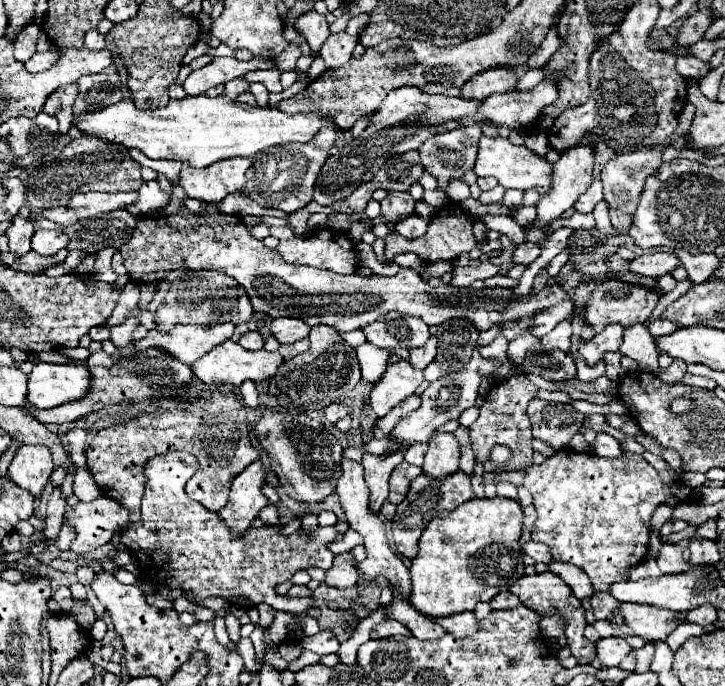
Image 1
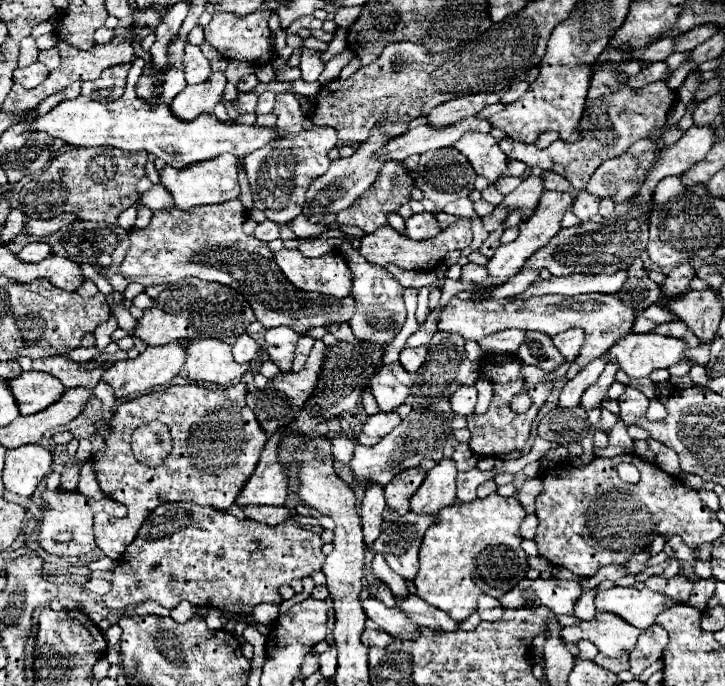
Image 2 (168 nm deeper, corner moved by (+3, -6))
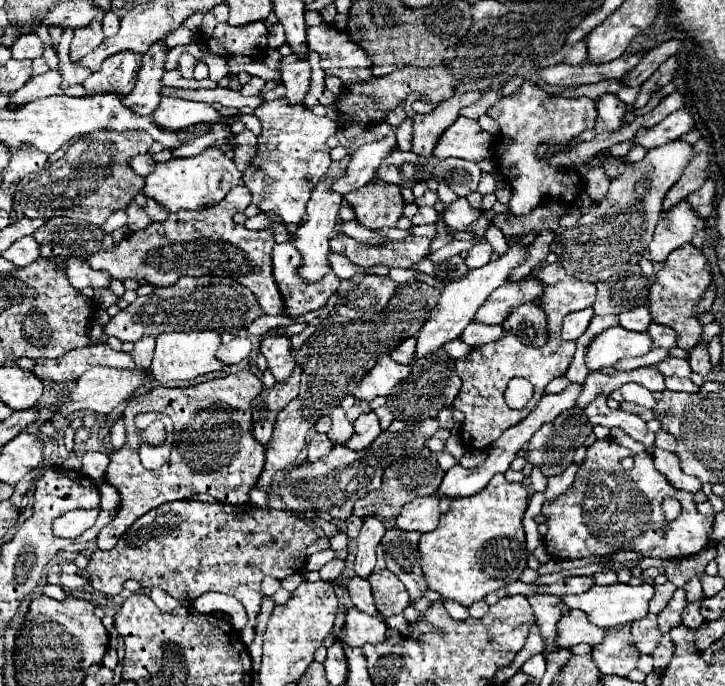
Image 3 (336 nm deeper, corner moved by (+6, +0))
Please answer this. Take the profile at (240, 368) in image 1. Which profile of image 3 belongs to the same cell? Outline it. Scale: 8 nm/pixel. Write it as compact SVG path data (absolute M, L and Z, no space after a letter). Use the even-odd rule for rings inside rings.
M203 330L203 332L171 332L171 334L159 334L157 336L157 346L153 352L153 362L151 362L151 374L157 382L165 384L169 380L193 380L201 374L223 370L225 366L217 362L215 352L221 344L221 336L213 330Z

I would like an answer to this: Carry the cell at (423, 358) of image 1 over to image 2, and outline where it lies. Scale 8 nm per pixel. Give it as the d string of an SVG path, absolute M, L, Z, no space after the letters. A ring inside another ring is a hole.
M418 346L418 348L404 348L400 352L400 364L408 370L408 372L416 372L426 358L428 348L426 346Z

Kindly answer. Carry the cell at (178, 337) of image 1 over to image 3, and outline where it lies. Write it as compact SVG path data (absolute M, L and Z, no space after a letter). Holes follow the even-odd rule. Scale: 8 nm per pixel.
M99 366L99 368L89 368L75 384L75 390L65 394L59 402L57 402L57 414L61 416L69 416L73 412L79 412L79 410L93 410L93 412L99 412L99 414L111 414L119 402L127 400L127 396L131 396L131 392L143 384L143 378L147 374L143 370L109 370L105 366Z

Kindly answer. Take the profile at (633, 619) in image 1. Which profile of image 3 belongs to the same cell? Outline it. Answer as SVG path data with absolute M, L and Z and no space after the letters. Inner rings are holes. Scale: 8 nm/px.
M569 610L569 614L561 616L559 624L557 624L557 636L555 636L555 646L561 648L573 648L575 644L589 644L595 646L597 642L601 642L601 638L605 636L605 632L597 626L593 626L585 614L581 614L581 610Z

